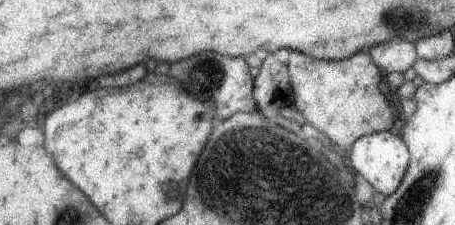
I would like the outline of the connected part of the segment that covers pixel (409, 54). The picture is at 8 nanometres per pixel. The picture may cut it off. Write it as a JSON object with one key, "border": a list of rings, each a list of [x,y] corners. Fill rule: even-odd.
{"border":[[[396,38],[387,41],[385,44],[373,46],[369,52],[373,62],[385,72],[401,72],[409,70],[419,56],[416,51],[416,44],[403,38]]]}

